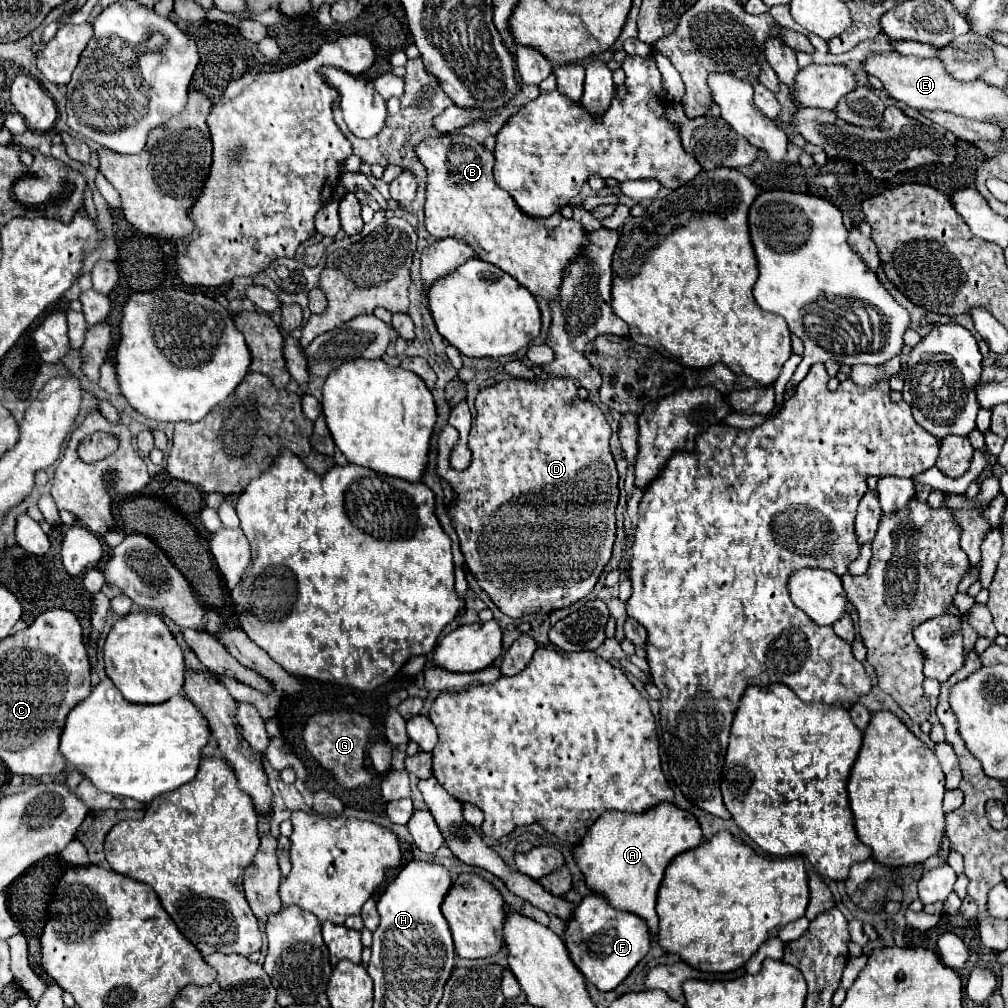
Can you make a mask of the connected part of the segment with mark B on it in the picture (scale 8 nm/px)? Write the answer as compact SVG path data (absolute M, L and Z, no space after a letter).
M439 135L421 141L415 155L427 169L425 227L435 239L453 237L475 249L483 261L489 261L519 279L533 295L551 301L559 297L561 273L581 251L587 231L581 223L553 213L547 219L525 215L511 195L495 183L493 153L465 135Z

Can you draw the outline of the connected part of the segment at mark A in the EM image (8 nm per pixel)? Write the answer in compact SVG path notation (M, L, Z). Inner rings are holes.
M661 803L641 815L607 811L587 831L581 843L573 847L577 867L585 877L585 885L605 897L613 909L629 911L641 917L651 937L657 935L659 919L655 913L657 889L663 879L665 867L689 849L695 849L703 839L697 819L673 803Z

